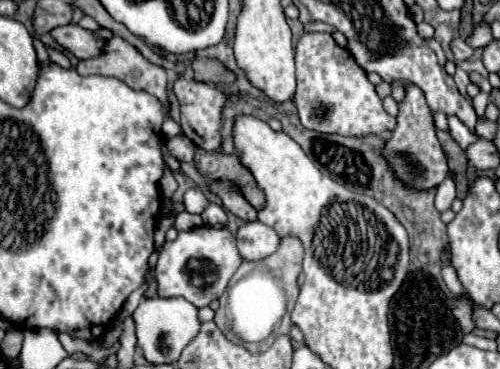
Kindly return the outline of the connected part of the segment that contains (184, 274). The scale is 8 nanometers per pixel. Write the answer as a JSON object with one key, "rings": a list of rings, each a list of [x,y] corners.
{"rings":[[[202,225],[190,231],[180,231],[172,243],[164,245],[158,265],[154,269],[158,297],[184,297],[194,307],[202,309],[226,291],[226,285],[234,271],[240,267],[240,263],[242,257],[236,249],[236,239],[226,227],[214,229]]]}

